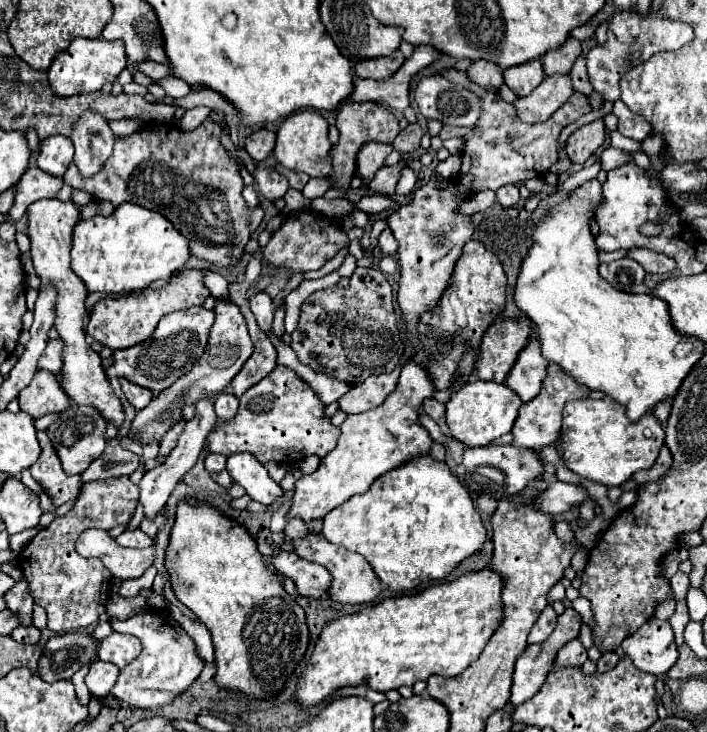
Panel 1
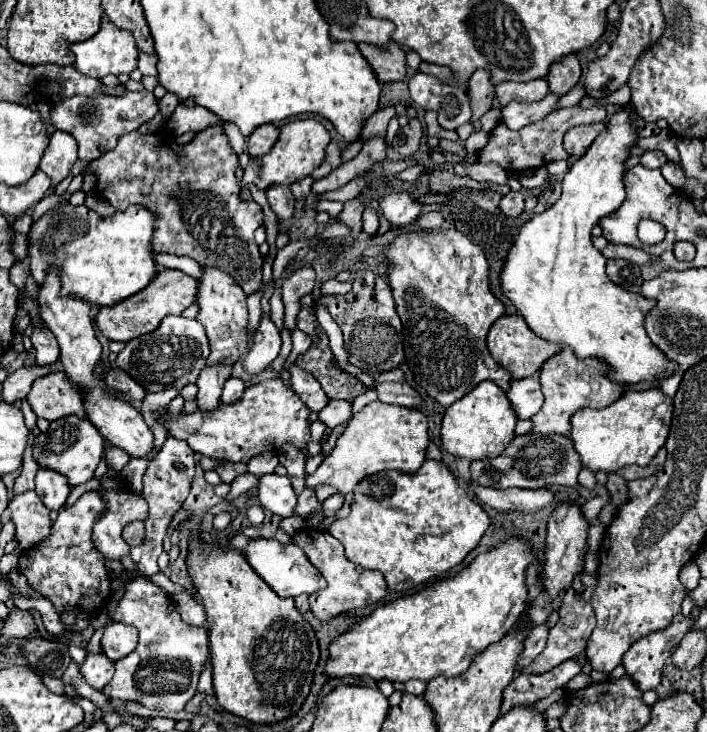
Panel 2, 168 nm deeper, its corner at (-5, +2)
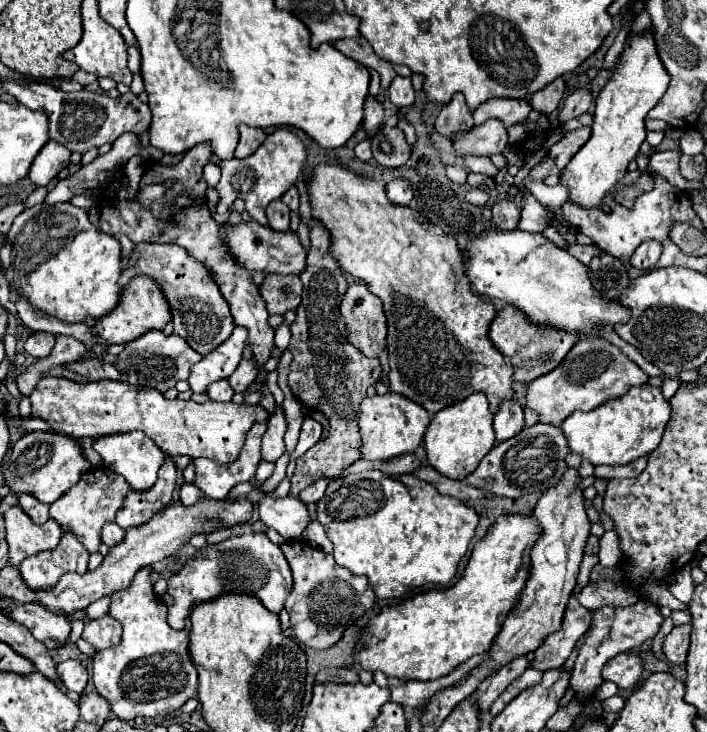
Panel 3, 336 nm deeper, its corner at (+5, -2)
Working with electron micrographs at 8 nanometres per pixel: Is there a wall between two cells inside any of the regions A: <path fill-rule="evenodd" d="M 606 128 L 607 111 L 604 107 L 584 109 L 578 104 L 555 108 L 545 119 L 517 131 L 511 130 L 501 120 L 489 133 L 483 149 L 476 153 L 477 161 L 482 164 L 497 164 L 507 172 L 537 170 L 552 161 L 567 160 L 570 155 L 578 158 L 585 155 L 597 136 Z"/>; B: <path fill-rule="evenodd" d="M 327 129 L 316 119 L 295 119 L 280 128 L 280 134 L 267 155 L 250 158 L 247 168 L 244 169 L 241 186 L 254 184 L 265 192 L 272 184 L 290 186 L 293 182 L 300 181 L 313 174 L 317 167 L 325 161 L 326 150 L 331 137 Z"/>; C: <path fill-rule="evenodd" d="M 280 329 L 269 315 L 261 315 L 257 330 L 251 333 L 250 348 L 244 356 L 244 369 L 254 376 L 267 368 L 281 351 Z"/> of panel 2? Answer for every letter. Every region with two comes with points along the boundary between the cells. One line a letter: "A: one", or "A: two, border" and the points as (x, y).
A: two, border (606, 122), (600, 121), (571, 126), (563, 136), (564, 149), (569, 156)
B: one
C: one

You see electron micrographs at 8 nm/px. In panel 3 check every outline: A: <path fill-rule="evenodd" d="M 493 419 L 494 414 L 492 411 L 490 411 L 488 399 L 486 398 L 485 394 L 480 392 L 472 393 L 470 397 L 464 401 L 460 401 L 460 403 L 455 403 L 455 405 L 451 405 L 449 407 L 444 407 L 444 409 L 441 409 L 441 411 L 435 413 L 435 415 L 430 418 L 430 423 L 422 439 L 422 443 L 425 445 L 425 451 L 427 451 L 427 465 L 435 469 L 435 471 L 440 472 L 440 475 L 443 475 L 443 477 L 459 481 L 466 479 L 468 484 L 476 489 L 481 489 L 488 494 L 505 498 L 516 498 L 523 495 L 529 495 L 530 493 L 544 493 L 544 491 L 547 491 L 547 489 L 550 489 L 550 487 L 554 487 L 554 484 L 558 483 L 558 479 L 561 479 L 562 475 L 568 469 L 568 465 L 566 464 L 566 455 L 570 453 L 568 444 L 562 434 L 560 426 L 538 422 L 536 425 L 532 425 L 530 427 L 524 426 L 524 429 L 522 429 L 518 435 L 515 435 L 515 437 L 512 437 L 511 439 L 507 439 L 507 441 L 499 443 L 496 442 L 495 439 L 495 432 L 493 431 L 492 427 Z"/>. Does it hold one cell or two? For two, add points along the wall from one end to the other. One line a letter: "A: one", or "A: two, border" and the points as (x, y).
A: two, border (496, 442), (480, 459), (476, 468), (465, 478)

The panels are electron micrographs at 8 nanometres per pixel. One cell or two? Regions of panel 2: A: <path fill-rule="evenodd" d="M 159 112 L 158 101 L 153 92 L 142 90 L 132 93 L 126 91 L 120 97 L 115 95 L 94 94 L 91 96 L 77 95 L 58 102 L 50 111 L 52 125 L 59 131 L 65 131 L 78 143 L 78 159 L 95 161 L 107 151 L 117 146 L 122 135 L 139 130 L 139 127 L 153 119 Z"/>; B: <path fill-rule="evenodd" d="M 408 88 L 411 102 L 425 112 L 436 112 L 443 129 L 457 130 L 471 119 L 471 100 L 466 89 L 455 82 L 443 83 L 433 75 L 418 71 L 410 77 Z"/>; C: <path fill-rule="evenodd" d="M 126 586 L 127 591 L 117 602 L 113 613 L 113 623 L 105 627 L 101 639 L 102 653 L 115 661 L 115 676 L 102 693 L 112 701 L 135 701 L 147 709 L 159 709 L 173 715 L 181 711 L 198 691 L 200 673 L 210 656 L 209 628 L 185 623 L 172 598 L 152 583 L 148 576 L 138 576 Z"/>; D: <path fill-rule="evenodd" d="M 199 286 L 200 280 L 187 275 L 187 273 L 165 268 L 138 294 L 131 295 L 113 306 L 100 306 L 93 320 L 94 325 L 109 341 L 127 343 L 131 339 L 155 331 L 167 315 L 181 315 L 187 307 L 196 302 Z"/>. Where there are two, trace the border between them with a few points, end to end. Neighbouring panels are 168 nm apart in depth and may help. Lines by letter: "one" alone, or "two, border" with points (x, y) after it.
A: one
B: one
C: two, border (113, 622), (129, 623), (137, 631), (136, 646), (128, 654), (115, 661)
D: one

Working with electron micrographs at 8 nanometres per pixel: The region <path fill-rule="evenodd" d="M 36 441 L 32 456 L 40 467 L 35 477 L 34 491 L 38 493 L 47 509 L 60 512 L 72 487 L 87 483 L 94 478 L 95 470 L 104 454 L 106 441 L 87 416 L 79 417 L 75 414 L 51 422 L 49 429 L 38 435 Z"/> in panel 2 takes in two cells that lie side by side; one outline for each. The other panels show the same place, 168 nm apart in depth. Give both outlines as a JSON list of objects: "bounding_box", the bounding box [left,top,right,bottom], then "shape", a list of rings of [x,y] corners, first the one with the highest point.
[{"bounding_box":[32,415,105,487],"shape":[[[66,415],[51,422],[49,429],[36,438],[36,445],[32,449],[33,459],[39,466],[50,468],[65,475],[72,487],[87,483],[94,478],[95,470],[104,454],[105,439],[86,417]]]},{"bounding_box":[34,466,72,512],"shape":[[[40,466],[38,470],[35,477],[36,487],[34,491],[38,493],[47,509],[60,512],[72,490],[69,480],[58,471],[53,471],[44,466]]]}]

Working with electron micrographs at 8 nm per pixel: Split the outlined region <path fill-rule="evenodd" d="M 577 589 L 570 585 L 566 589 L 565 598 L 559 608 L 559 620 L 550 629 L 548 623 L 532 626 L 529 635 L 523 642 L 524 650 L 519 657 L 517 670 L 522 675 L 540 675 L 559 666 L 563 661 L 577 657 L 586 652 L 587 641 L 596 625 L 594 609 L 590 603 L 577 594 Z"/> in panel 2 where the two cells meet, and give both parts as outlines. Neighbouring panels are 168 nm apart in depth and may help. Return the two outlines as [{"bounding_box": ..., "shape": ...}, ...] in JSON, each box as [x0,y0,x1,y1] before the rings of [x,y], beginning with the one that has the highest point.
[{"bounding_box":[519,585,596,675],"shape":[[[570,585],[566,589],[565,598],[561,607],[559,608],[559,620],[555,623],[554,627],[549,631],[549,637],[545,649],[535,657],[532,663],[527,664],[519,671],[522,675],[540,675],[540,673],[546,673],[547,671],[554,669],[555,666],[559,666],[563,661],[577,657],[579,654],[586,652],[587,641],[593,632],[593,628],[596,625],[596,618],[594,609],[590,603],[581,598],[581,594],[577,594],[577,589]]]},{"bounding_box":[518,622,550,671],"shape":[[[547,622],[532,626],[531,632],[526,635],[525,642],[523,642],[524,650],[521,652],[521,657],[519,657],[518,671],[522,670],[527,664],[532,663],[535,657],[545,649],[549,631],[550,627]]]}]

